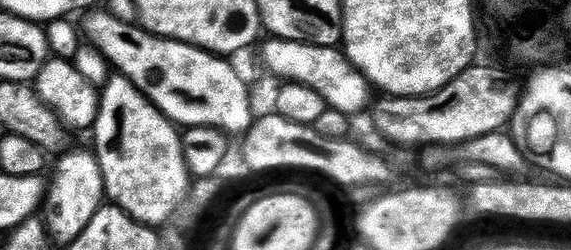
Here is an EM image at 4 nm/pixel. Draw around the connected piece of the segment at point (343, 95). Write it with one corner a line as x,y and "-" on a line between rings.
276,37
270,38
270,40
270,43
265,47
265,63
281,78
281,81
302,83
311,89
315,89
315,93
319,93
319,97
323,97
332,110
342,111
344,115
350,117
356,117
365,106
365,110
370,106
369,91
371,92
371,84
369,80
345,58
337,47
316,47
310,43
288,43
286,39

